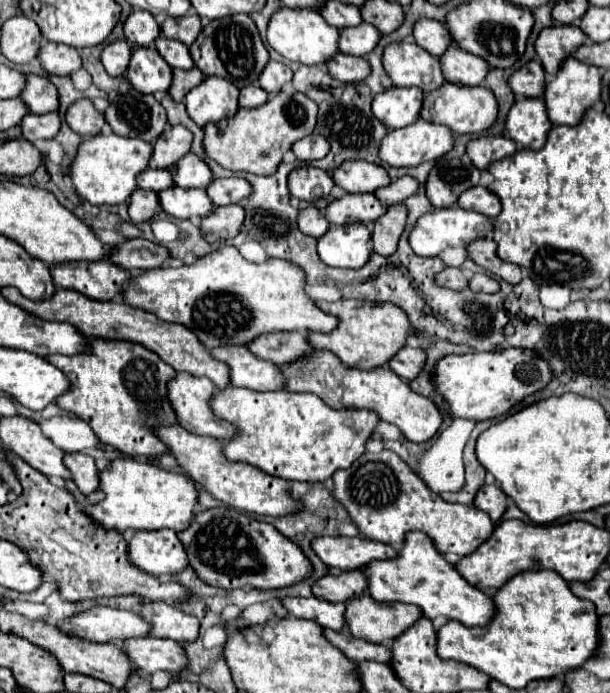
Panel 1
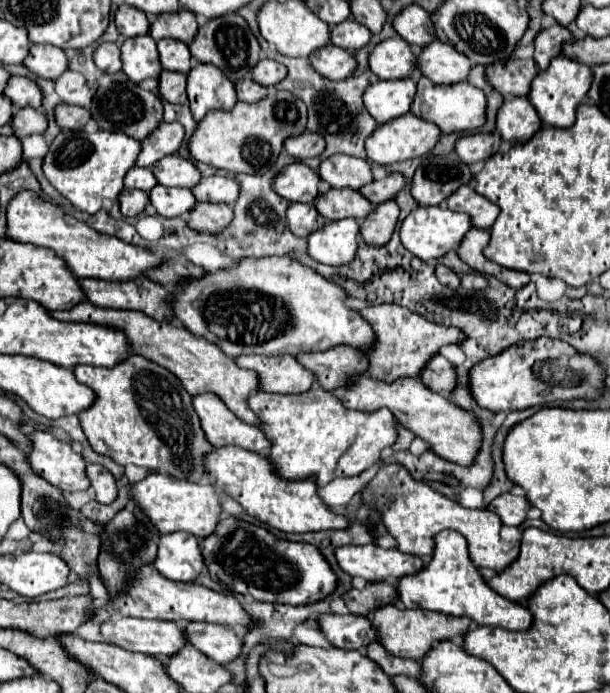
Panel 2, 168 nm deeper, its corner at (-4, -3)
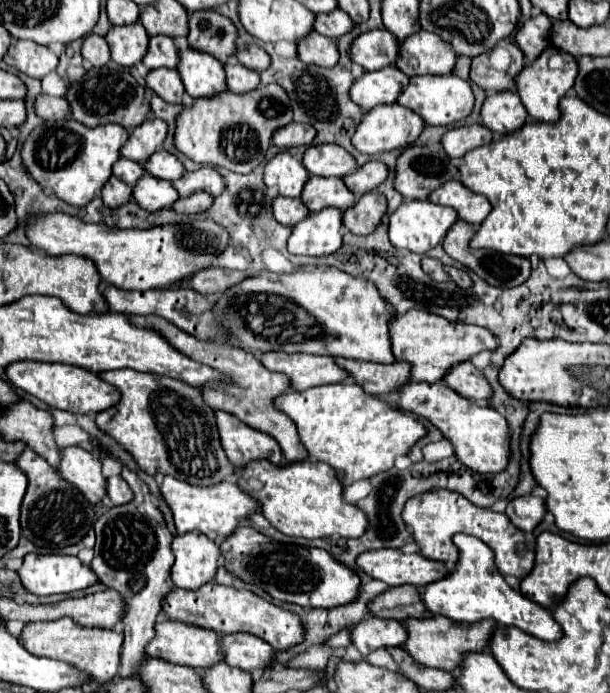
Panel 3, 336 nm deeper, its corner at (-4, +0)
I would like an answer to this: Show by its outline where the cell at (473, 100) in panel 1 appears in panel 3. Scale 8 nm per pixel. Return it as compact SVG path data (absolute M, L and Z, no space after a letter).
M423 75L423 77L411 77L409 87L401 93L397 99L403 107L409 107L411 111L419 113L427 125L453 125L457 121L463 121L471 115L475 97L471 91L471 85L457 75L449 77L439 77L439 75Z

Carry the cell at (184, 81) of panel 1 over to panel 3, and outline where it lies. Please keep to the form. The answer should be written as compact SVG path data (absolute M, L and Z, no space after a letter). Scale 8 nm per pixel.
M153 69L149 71L145 81L167 103L181 103L185 89L175 69Z

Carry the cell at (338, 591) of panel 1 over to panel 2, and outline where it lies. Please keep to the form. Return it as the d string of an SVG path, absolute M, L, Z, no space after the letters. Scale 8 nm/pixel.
M369 582L363 590L351 590L343 596L349 612L359 616L369 616L369 610L375 610L377 606L397 604L397 586L387 582Z

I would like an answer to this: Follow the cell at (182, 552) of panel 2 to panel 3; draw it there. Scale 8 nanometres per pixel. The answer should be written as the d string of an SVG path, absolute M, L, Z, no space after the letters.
M191 531L173 539L175 563L171 567L171 581L181 589L197 589L215 577L219 565L219 545L205 535Z

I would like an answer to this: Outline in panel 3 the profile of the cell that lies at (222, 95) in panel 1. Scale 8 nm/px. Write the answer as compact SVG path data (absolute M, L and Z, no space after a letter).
M193 49L181 51L181 63L177 67L185 91L193 97L211 99L227 91L227 79L221 63L213 59L213 55L205 55Z

